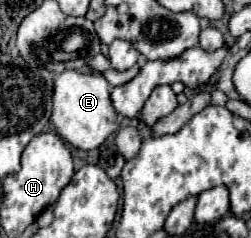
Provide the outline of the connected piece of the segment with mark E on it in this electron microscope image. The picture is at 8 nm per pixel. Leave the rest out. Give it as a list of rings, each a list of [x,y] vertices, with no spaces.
[[[65,69],[59,73],[53,87],[51,123],[69,145],[83,151],[97,149],[111,133],[119,129],[117,113],[111,105],[111,85],[107,79],[101,73],[81,73],[75,69]]]

